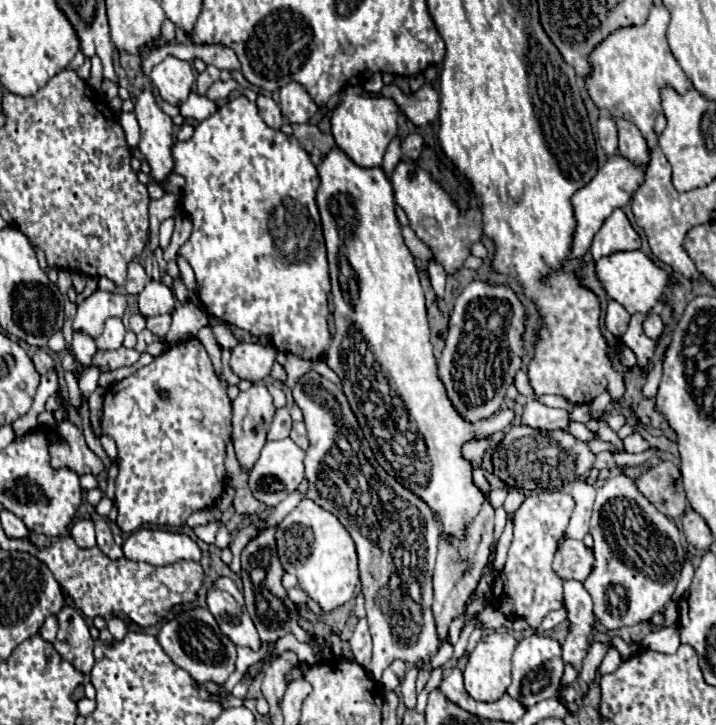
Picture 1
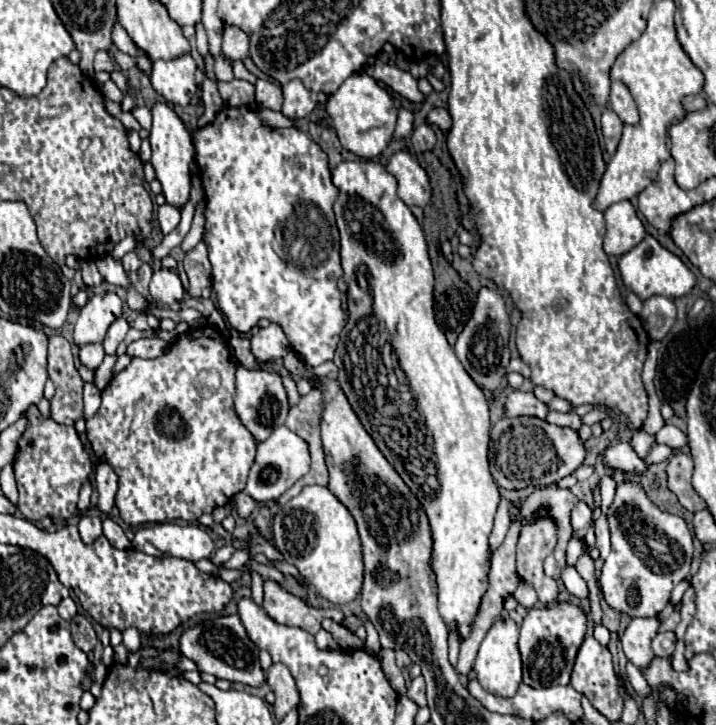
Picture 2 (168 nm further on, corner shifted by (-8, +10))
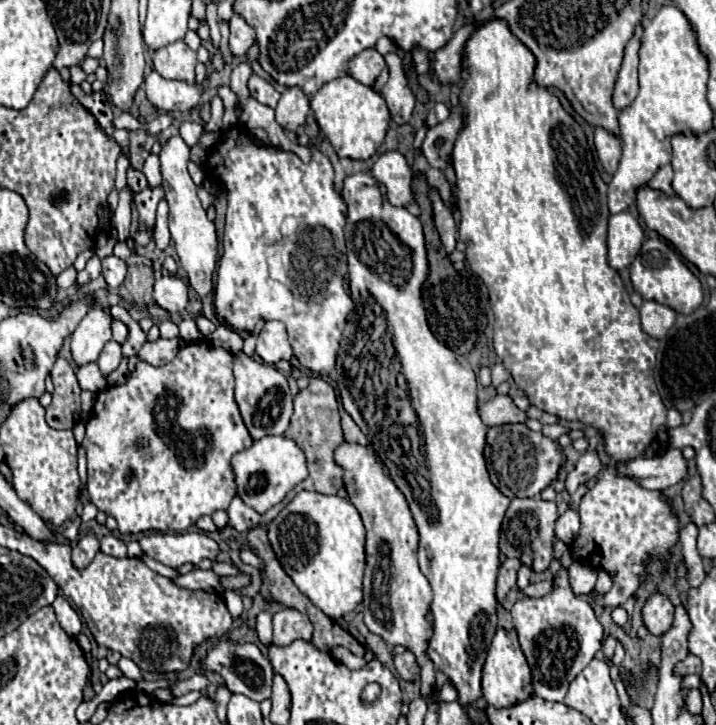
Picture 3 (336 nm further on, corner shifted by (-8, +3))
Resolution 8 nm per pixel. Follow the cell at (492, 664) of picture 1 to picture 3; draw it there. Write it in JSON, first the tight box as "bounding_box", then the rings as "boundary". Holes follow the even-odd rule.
{"bounding_box":[482,627,534,709],"boundary":[[[502,627],[496,631],[492,645],[488,649],[484,671],[482,671],[482,691],[484,691],[484,699],[496,709],[512,707],[516,703],[522,703],[522,701],[534,697],[532,671],[526,663],[526,657],[520,649],[520,643],[518,643],[518,637],[514,631],[506,631]]]}

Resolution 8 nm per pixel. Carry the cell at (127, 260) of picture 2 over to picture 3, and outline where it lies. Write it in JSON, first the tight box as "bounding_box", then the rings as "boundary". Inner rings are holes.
{"bounding_box":[102,255,126,287],"boundary":[[[114,255],[102,259],[102,275],[110,287],[120,287],[126,277],[126,263]]]}

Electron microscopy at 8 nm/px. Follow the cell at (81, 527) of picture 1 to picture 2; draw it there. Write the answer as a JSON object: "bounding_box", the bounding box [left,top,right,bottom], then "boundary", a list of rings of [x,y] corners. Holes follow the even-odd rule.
{"bounding_box":[78,516,102,544],"boundary":[[[82,516],[78,528],[80,528],[80,536],[86,544],[92,544],[98,536],[102,536],[102,520],[100,518]]]}

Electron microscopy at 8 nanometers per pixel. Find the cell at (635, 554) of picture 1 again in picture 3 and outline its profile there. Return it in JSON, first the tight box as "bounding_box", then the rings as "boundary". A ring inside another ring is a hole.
{"bounding_box":[642,593,674,637],"boundary":[[[656,593],[644,605],[642,617],[644,617],[644,625],[648,627],[648,631],[652,635],[660,637],[666,631],[670,631],[670,627],[672,627],[672,621],[674,621],[674,605],[670,603],[668,597]]]}

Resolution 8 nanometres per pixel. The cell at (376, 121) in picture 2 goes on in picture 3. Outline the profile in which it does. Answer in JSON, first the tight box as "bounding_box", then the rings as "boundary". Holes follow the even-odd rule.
{"bounding_box":[310,75,390,159],"boundary":[[[350,75],[338,77],[336,81],[330,81],[322,89],[318,89],[310,99],[310,109],[322,135],[330,141],[338,157],[348,159],[372,157],[382,145],[386,129],[390,125],[390,113],[382,95],[372,91],[368,85],[362,85]]]}

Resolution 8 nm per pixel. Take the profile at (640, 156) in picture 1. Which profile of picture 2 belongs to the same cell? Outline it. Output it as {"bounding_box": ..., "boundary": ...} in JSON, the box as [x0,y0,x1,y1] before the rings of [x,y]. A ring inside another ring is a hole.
{"bounding_box":[610,82,638,126],"boundary":[[[612,82],[612,90],[610,90],[610,106],[612,110],[618,114],[618,118],[624,124],[636,126],[638,124],[638,110],[636,104],[632,100],[632,96],[628,94],[628,88],[622,82]]]}

